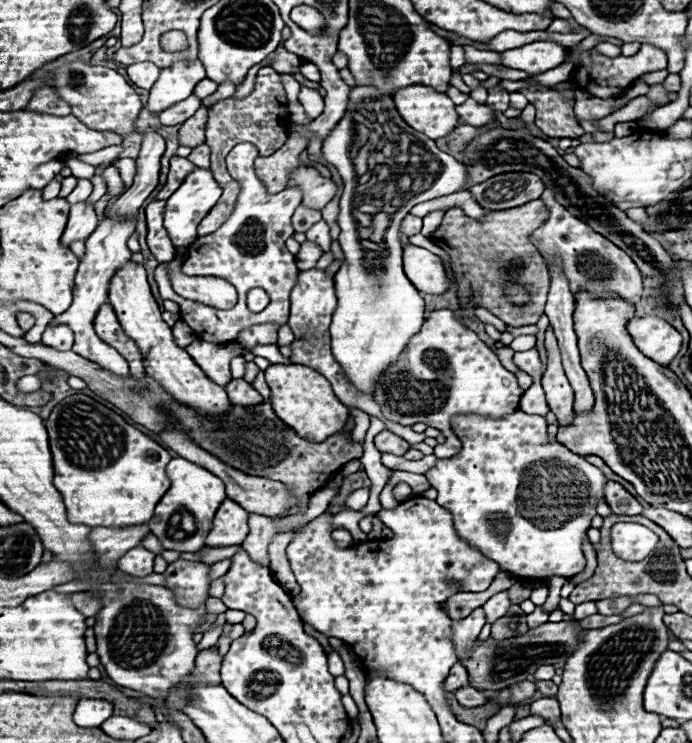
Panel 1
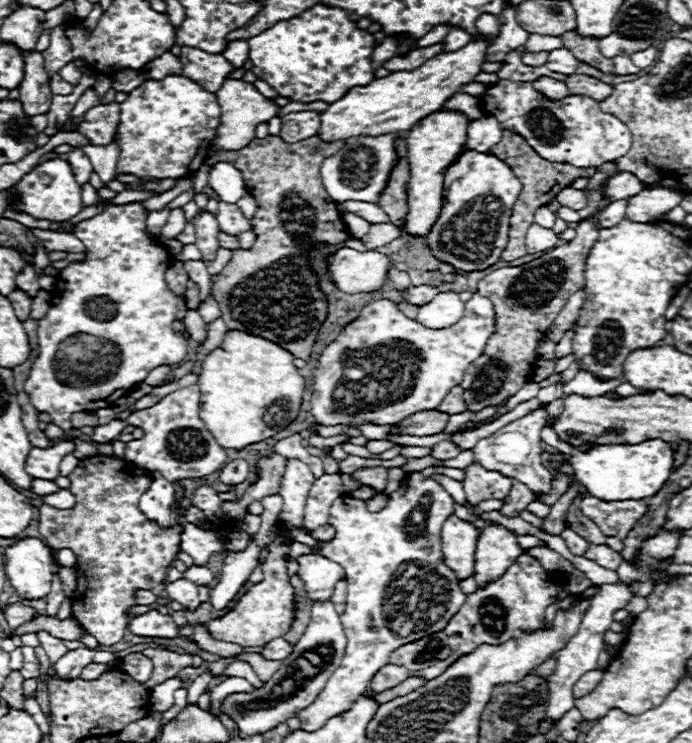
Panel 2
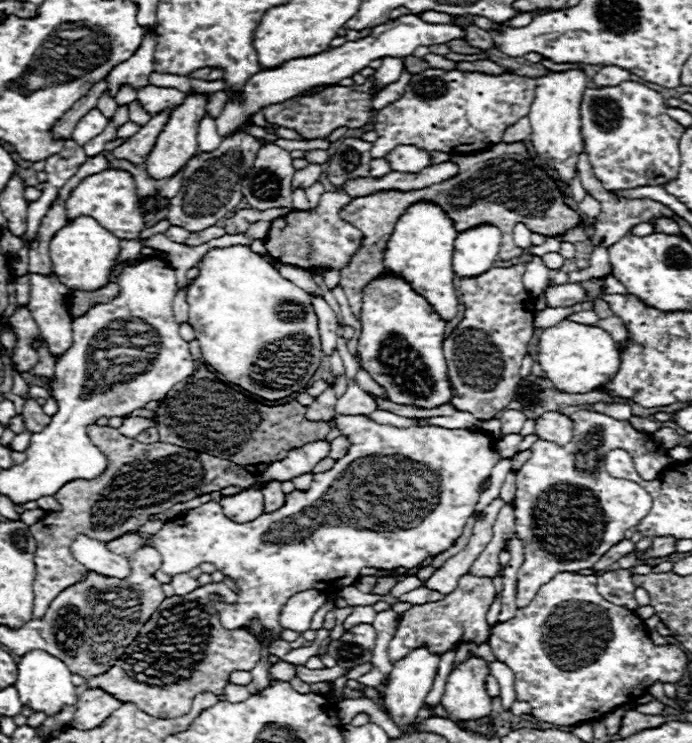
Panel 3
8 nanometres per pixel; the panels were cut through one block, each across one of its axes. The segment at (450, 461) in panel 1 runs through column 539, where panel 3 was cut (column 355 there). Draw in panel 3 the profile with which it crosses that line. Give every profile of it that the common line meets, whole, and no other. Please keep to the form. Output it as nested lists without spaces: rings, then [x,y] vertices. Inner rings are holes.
[[[336,414],[334,422],[342,436],[350,440],[348,454],[336,460],[328,472],[316,474],[310,490],[286,494],[286,504],[280,510],[264,512],[252,522],[238,524],[224,516],[220,504],[208,502],[178,520],[166,522],[164,528],[154,534],[152,546],[160,552],[160,568],[168,576],[190,572],[202,562],[208,562],[236,582],[238,600],[235,606],[238,609],[232,609],[234,604],[216,604],[224,628],[249,631],[250,621],[258,619],[276,632],[280,630],[278,612],[296,592],[310,588],[338,592],[340,588],[354,584],[362,568],[412,568],[428,554],[448,550],[462,534],[466,520],[476,508],[480,482],[490,476],[490,470],[498,462],[492,440],[480,430],[448,430],[438,426],[396,428],[378,424],[368,416],[346,414]]]

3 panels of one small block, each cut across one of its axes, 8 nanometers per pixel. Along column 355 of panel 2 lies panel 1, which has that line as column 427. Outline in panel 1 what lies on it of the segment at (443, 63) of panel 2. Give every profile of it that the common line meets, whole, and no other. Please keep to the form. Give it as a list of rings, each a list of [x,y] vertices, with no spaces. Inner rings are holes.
[[[416,84],[402,88],[392,98],[402,120],[432,140],[448,136],[458,126],[456,104],[442,92]]]

